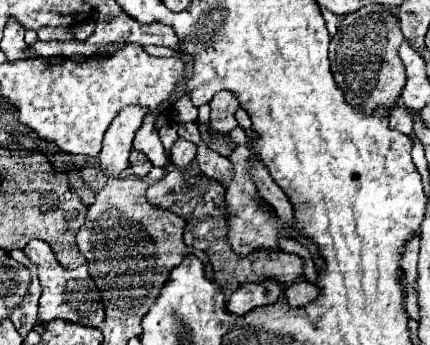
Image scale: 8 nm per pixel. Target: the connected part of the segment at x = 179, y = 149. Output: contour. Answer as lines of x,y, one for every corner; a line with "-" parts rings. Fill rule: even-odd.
178,138
172,146
172,164
178,168
188,168
192,160
196,158
198,146
194,142
186,142
184,138

